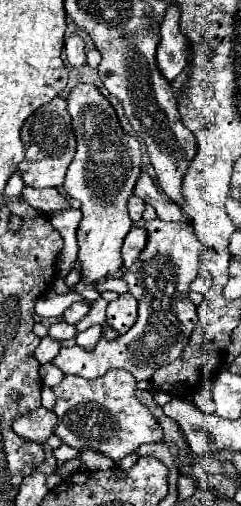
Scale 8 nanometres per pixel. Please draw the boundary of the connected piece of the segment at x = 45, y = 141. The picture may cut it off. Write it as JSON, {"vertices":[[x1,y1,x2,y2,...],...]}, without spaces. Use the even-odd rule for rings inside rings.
{"vertices":[[53,98,49,104,35,110,21,128,21,142,25,146,25,158,19,164,21,178,25,186,31,188,59,188,65,182,67,166,71,164,77,148,75,132,71,126,71,116,67,112,65,98]]}

